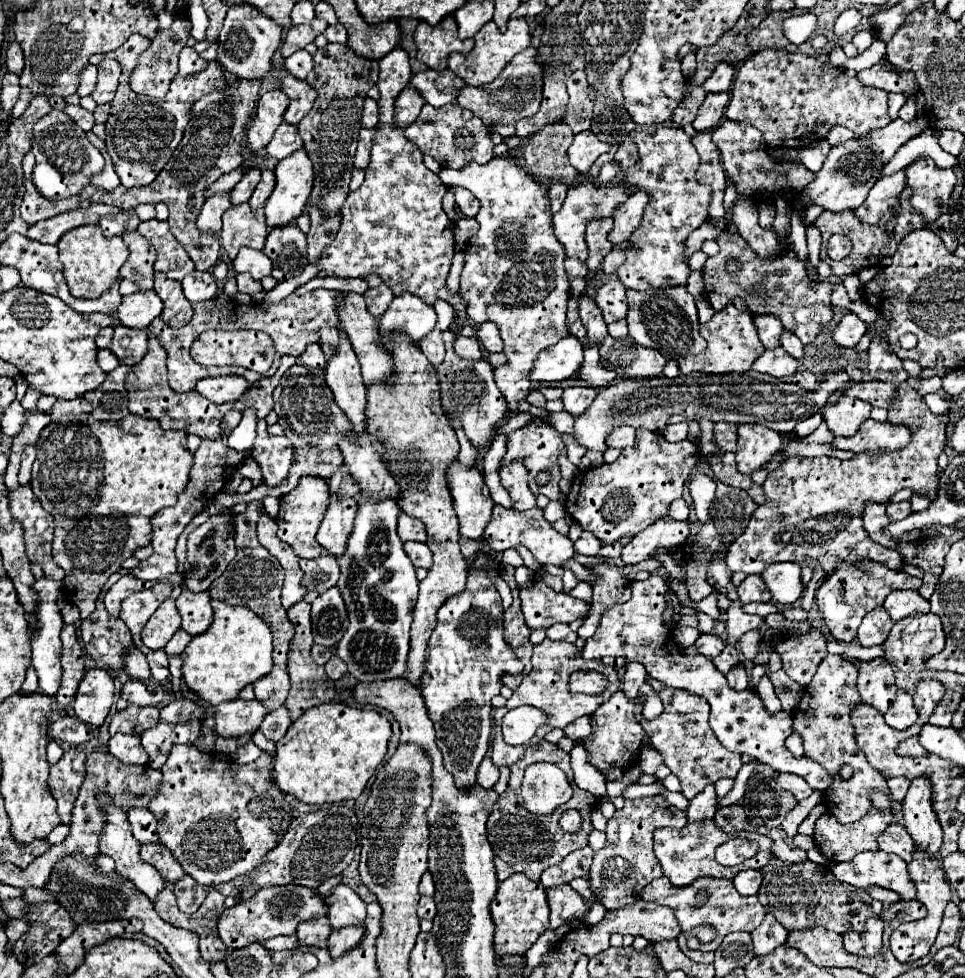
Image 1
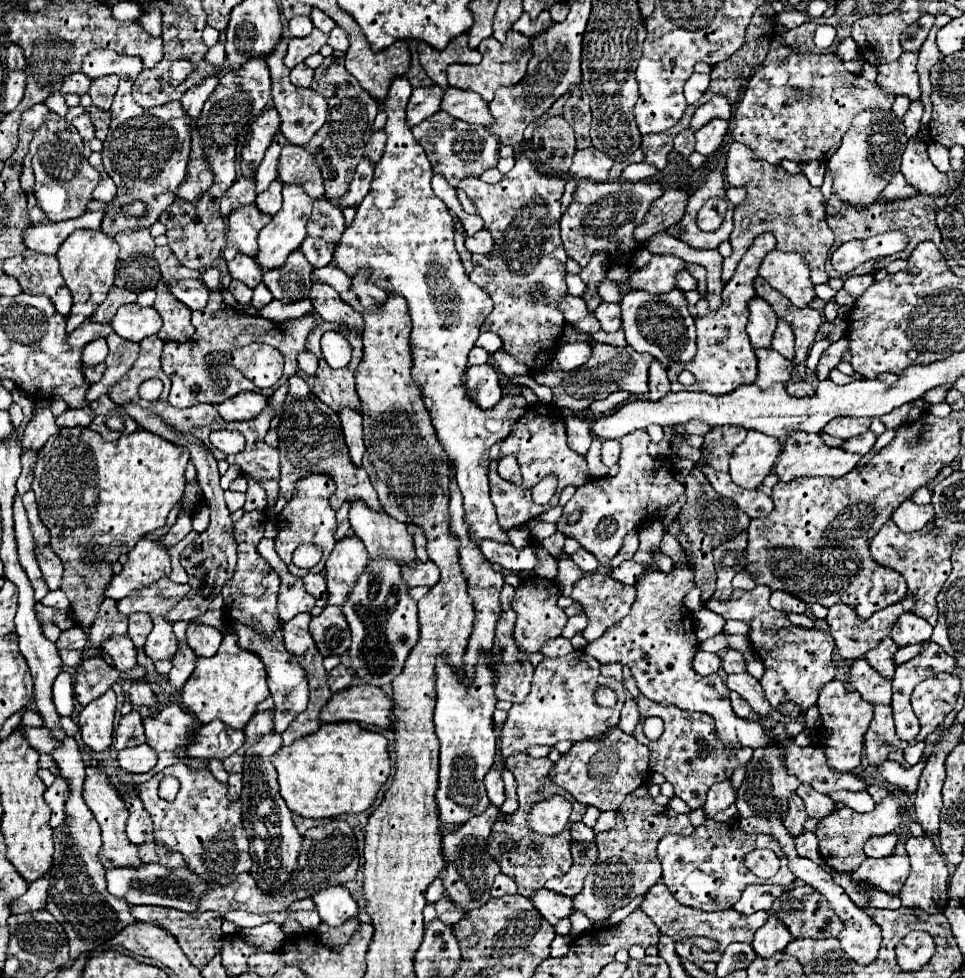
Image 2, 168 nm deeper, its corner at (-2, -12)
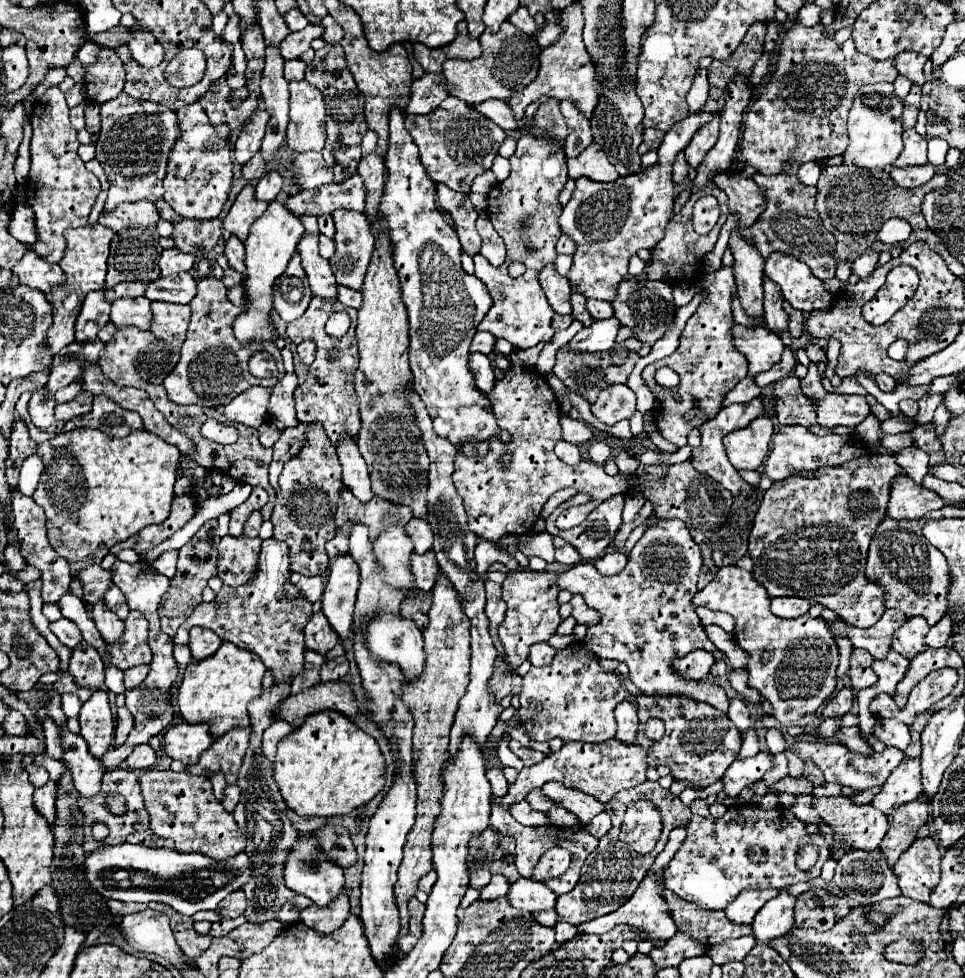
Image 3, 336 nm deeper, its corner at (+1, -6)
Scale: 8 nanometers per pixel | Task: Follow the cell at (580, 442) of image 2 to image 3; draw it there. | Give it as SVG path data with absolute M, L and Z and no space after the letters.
M558 441L554 453L556 453L564 463L568 463L568 465L576 465L576 463L580 463L580 449L578 449L578 445L574 445L574 443Z

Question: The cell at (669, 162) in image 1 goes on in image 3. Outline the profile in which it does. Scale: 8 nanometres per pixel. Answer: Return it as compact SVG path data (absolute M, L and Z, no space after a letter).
M712 195L696 201L696 205L694 205L694 225L696 225L696 231L700 235L710 233L712 227L716 225L716 221L718 221L718 217L720 217L718 201Z

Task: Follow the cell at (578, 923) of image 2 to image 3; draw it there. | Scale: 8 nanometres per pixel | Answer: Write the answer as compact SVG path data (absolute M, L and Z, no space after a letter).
M558 923L554 929L556 929L556 941L558 943L566 943L568 939L572 939L578 933L578 929L570 923Z

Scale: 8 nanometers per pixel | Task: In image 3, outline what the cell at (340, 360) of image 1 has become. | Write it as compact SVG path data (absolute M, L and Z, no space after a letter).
M344 435L344 439L338 443L338 457L344 469L344 485L356 495L360 503L368 503L374 497L370 489L368 465L348 435Z

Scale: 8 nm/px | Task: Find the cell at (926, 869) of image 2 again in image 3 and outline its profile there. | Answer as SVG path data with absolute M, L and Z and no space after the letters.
M932 837L916 839L894 867L901 894L927 903L932 889L940 881L940 857L942 853Z

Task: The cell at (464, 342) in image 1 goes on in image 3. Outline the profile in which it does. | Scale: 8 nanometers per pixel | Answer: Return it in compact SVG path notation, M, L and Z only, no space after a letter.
M478 331L474 335L474 339L472 339L470 351L478 351L478 353L484 353L484 355L490 355L494 351L494 343L496 343L496 337L492 333Z

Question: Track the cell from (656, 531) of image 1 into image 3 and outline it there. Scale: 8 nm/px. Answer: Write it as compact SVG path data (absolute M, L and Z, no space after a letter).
M608 551L600 559L596 559L594 565L604 575L616 575L626 567L626 561L628 561L628 557L624 551Z

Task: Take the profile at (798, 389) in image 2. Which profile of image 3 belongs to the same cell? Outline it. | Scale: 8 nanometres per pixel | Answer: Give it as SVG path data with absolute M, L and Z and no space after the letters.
M788 375L780 381L774 383L774 393L772 397L776 399L776 419L780 425L788 423L798 423L806 427L808 431L823 436L824 433L834 433L839 435L849 435L853 429L837 426L833 429L824 431L817 424L815 408L800 389L800 379L796 375Z

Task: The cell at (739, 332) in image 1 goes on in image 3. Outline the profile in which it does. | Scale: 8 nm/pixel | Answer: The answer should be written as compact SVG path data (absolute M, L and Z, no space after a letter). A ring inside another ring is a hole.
M722 267L722 269L706 275L704 287L708 289L708 297L698 305L696 313L688 319L688 323L682 331L678 349L670 357L656 361L642 371L644 383L654 393L656 401L660 401L660 411L658 411L660 415L656 415L654 423L656 423L658 431L662 433L662 437L672 441L676 447L684 447L688 431L694 427L700 427L704 421L712 419L712 415L716 415L716 411L720 411L726 393L730 389L734 389L742 377L746 377L746 365L748 365L746 357L740 351L736 351L736 347L732 345L732 335L730 335L730 327L734 325L730 299L732 299L732 293L736 291L736 281L734 281L732 269ZM662 365L674 369L680 375L680 383L674 389L660 387L654 381L654 373ZM692 397L698 397L698 405L694 405ZM692 409L700 409L698 411L700 415L688 415L688 413L692 413Z

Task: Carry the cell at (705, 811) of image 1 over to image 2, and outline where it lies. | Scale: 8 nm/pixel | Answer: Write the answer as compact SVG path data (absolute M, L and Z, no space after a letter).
M729 781L715 783L715 785L707 791L707 801L705 801L705 805L703 805L705 817L707 817L707 819L713 819L715 813L727 809L733 801L735 801L735 791L733 791L731 783L729 783Z

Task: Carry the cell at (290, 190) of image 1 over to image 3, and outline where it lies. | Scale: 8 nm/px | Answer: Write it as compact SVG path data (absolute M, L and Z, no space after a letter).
M272 201L270 207L264 211L256 225L250 227L250 235L246 239L246 279L244 279L244 293L246 293L246 307L240 319L234 321L232 329L240 343L250 345L254 341L276 341L276 327L272 323L272 293L276 279L286 271L290 257L296 253L296 245L304 233L304 225L296 215L292 215L282 203Z

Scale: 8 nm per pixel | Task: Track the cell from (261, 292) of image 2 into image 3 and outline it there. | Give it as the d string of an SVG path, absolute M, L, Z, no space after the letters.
M242 283L228 289L228 301L230 303L234 303L238 307L244 307L244 297L246 297L246 293L244 293L244 285Z

